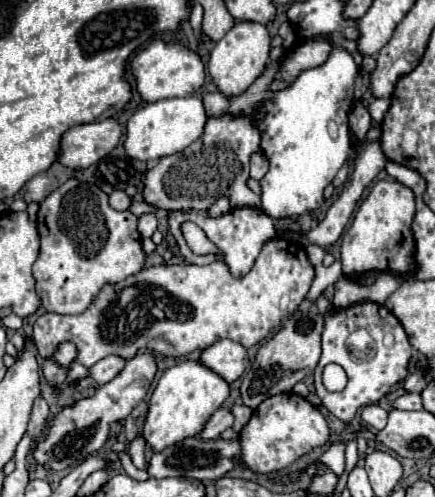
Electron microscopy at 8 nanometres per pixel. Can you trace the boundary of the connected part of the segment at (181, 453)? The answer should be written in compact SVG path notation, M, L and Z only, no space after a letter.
M188 438L184 442L178 442L164 452L158 452L150 458L150 464L146 472L152 478L168 478L168 476L184 476L184 478L196 478L196 480L218 480L226 472L234 468L234 462L240 458L240 442L238 440L200 440L200 438Z

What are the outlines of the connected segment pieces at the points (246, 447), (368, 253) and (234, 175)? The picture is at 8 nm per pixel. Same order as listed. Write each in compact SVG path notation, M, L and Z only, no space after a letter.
M292 392L270 396L254 410L250 422L240 432L242 462L258 474L278 472L294 464L304 454L310 454L314 448L328 444L328 440L330 426L314 404Z
M378 180L376 186L370 190L370 194L364 198L360 208L354 214L354 220L350 228L342 236L342 270L346 276L358 276L368 270L390 270L396 274L408 274L414 270L414 238L412 238L412 218L414 218L414 192L400 184L398 180Z
M220 116L220 118L210 118L204 126L202 136L192 142L190 146L186 146L182 152L160 158L160 162L146 172L146 180L144 180L144 202L156 206L158 210L206 210L210 208L220 196L228 196L232 202L232 208L238 206L254 206L260 208L260 196L254 194L248 186L246 180L248 176L248 166L250 166L250 154L260 150L260 132L256 130L252 118L246 116Z

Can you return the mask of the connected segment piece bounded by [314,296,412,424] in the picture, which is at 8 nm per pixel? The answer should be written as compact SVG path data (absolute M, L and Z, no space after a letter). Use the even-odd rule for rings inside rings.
M320 296L316 300L316 308L320 314L326 316L326 326L324 326L324 334L322 334L322 356L320 356L320 362L314 370L316 394L320 396L322 404L328 408L330 414L334 414L340 422L350 424L362 406L378 402L382 396L388 394L388 390L396 382L400 382L406 376L408 366L410 366L410 358L412 358L412 346L408 342L408 336L406 336L402 324L392 316L392 312L388 312L386 308L382 308L378 304L366 302L366 304L360 304L360 308L334 310L330 306L330 302L324 296ZM360 328L370 332L370 338L374 342L374 356L356 358L350 354L348 338L352 332L356 332ZM330 362L340 364L348 374L348 384L342 392L326 392L326 388L322 384L322 368Z

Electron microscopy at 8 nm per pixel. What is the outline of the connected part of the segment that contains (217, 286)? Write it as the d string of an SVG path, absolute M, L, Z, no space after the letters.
M284 238L268 240L244 278L234 278L220 260L208 266L160 264L142 268L122 282L106 284L86 312L76 316L46 312L34 322L32 338L42 358L42 374L50 386L66 380L66 368L54 362L54 350L64 342L76 344L76 362L86 368L110 354L130 360L140 350L164 358L186 356L222 338L250 348L296 312L312 278L314 268L308 264L304 246Z

